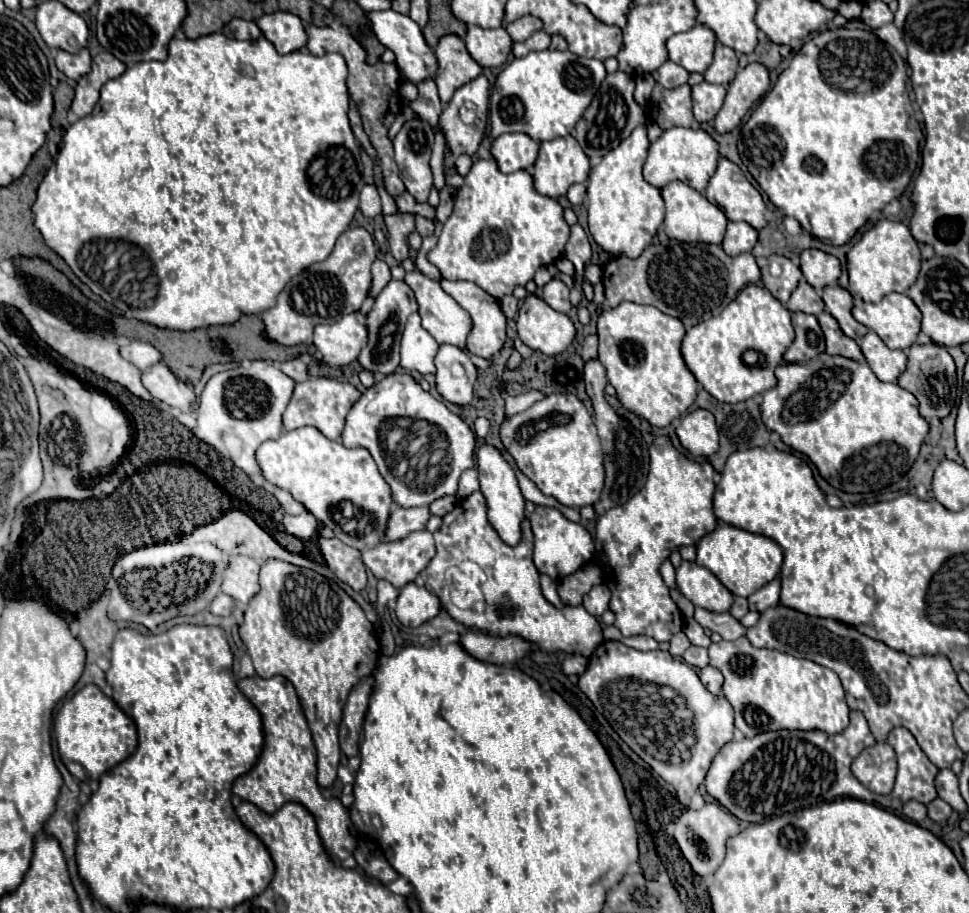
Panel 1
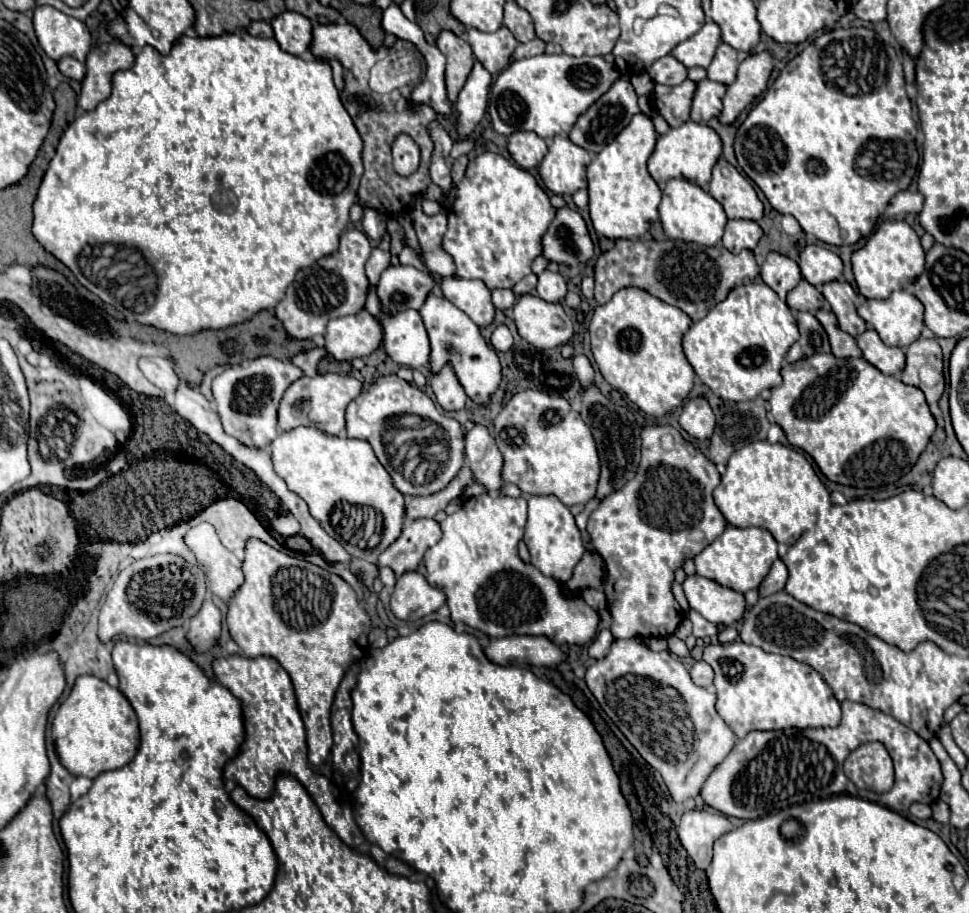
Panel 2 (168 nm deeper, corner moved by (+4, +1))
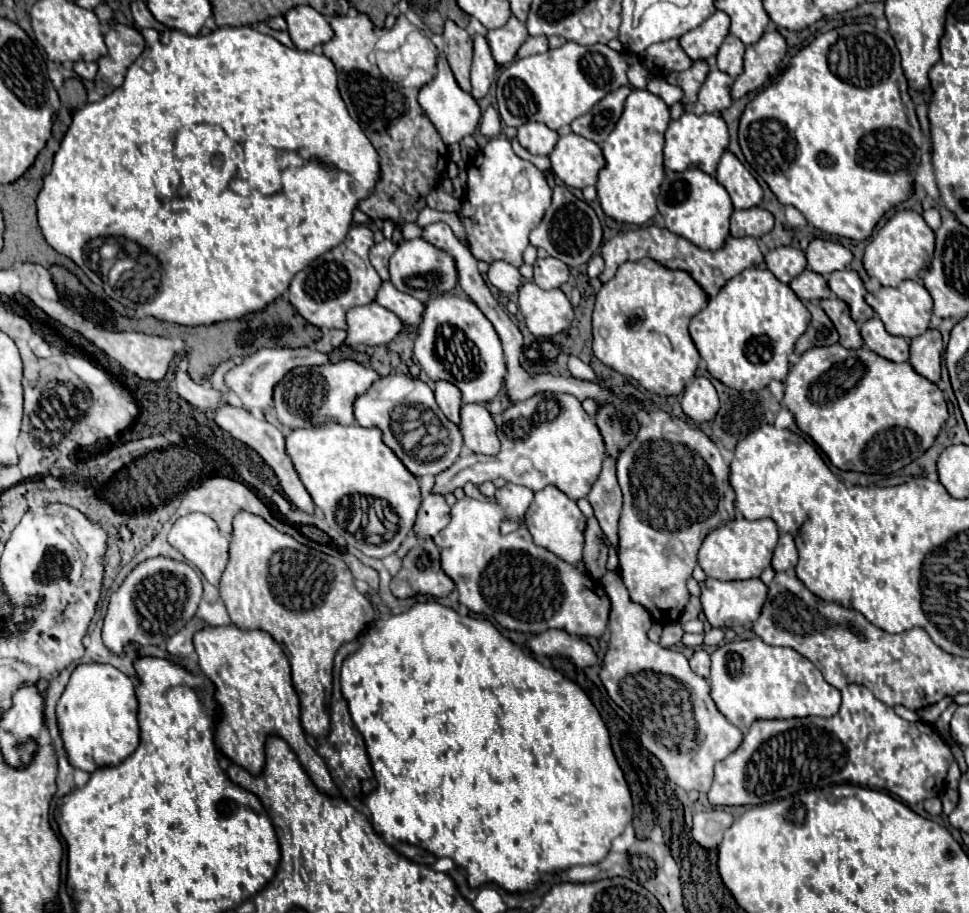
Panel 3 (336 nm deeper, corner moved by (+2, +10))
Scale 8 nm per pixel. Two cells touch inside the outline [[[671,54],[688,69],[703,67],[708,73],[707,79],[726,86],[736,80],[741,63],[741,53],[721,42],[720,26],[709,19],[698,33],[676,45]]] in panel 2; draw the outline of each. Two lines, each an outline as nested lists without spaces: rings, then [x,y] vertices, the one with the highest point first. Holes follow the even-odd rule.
[[[709,19],[695,35],[681,41],[671,54],[677,61],[683,63],[688,69],[690,67],[707,69],[716,54],[716,48],[721,43],[720,26]]]
[[[721,42],[716,54],[706,69],[707,79],[730,86],[737,77],[737,69],[741,63],[741,53],[727,43]]]

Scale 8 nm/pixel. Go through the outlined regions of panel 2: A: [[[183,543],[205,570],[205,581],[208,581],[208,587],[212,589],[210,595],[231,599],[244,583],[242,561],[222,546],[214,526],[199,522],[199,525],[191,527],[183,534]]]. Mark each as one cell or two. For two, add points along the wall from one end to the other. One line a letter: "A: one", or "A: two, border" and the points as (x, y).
A: one

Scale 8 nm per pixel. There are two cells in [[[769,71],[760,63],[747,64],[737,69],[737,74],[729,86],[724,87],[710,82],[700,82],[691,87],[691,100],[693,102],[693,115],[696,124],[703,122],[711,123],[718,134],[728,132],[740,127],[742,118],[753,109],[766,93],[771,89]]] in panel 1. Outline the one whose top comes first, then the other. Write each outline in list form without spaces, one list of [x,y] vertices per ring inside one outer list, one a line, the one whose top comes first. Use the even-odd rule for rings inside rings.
[[[760,63],[747,64],[737,69],[734,80],[727,86],[727,94],[722,108],[711,122],[718,134],[740,127],[742,118],[753,109],[771,89],[769,71]]]
[[[700,82],[691,87],[691,100],[693,102],[693,115],[696,124],[703,122],[711,123],[718,111],[722,108],[727,87]]]

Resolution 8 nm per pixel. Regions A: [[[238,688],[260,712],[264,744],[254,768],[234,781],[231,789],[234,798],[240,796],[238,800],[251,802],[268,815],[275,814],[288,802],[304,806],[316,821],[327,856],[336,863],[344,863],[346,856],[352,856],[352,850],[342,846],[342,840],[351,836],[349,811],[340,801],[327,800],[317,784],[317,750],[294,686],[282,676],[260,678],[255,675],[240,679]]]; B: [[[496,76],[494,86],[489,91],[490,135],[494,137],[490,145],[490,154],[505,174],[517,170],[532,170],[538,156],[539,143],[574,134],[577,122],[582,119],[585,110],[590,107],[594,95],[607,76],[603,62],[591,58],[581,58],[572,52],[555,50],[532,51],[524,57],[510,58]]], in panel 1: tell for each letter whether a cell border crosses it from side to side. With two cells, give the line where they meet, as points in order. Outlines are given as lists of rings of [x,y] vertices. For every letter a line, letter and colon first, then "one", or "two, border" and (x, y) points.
A: one
B: two, border (494, 137), (507, 131), (522, 131), (539, 142)

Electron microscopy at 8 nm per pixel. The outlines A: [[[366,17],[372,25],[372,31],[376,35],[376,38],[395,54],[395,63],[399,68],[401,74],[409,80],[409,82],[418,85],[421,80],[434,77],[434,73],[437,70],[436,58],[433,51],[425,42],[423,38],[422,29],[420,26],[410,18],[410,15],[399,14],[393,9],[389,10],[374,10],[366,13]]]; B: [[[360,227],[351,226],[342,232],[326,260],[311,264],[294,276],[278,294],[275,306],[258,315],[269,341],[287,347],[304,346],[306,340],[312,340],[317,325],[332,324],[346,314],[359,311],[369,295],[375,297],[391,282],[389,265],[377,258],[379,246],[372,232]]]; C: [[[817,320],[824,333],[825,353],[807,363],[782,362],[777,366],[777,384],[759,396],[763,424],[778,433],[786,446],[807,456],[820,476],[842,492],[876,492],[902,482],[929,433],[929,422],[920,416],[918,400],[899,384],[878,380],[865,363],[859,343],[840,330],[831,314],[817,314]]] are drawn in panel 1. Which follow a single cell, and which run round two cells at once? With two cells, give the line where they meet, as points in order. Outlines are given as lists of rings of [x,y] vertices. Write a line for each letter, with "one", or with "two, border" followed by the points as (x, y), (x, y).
A: one
B: two, border (377, 258), (370, 269), (371, 284), (368, 291), (369, 294)
C: two, border (825, 353), (843, 355), (864, 363)

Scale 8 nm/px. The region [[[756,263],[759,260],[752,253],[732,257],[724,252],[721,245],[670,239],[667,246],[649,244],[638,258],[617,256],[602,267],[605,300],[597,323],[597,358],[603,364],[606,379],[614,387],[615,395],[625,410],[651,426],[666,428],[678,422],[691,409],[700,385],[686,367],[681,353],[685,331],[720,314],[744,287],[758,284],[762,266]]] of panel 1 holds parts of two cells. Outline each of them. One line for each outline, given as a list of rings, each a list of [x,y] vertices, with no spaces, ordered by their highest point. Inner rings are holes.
[[[670,239],[667,246],[661,243],[649,244],[641,256],[630,259],[626,256],[617,256],[603,268],[602,283],[604,285],[605,300],[602,308],[616,308],[622,302],[635,302],[658,308],[663,314],[673,316],[682,321],[685,329],[694,327],[695,324],[705,322],[720,314],[730,302],[738,297],[739,292],[750,284],[758,284],[761,280],[761,264],[752,253],[742,253],[738,256],[728,256],[721,247],[716,244],[684,243]]]
[[[629,301],[622,302],[616,308],[602,309],[599,316],[597,358],[603,364],[606,379],[614,387],[620,404],[628,412],[636,414],[638,418],[657,428],[666,428],[670,424],[678,422],[694,405],[697,389],[700,387],[694,374],[686,367],[681,353],[682,340],[686,331],[682,321],[663,314],[654,306]]]

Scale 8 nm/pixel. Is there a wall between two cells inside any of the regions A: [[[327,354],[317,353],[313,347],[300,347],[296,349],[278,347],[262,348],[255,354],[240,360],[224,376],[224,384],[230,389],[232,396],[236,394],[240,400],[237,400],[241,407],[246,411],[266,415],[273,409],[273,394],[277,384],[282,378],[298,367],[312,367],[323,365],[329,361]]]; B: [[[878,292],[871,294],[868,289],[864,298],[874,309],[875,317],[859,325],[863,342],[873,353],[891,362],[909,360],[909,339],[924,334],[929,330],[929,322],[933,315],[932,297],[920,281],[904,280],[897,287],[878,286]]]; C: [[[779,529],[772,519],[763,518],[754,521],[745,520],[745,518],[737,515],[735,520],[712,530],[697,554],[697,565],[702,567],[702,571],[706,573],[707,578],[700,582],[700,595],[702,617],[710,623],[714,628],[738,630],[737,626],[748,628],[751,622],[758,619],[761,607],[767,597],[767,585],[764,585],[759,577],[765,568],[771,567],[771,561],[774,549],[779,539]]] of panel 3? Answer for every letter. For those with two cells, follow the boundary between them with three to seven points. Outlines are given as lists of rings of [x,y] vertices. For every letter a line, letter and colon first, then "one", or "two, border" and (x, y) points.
A: one
B: two, border (876, 316), (888, 332), (900, 335), (907, 340)
C: two, border (707, 577), (716, 577), (724, 580), (758, 578)

